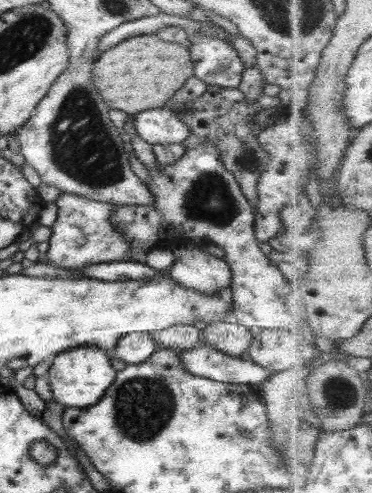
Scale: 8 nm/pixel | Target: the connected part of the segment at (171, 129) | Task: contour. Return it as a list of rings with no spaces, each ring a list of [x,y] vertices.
[[[167,107],[140,111],[134,114],[132,123],[139,139],[151,146],[181,144],[188,134],[188,127]]]

